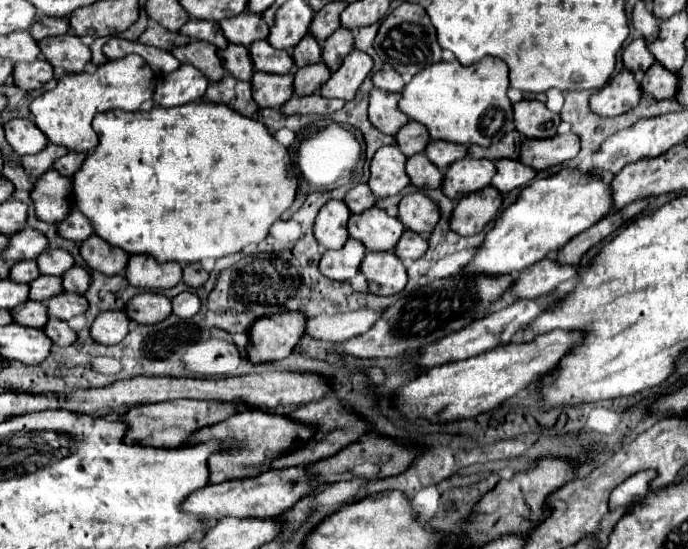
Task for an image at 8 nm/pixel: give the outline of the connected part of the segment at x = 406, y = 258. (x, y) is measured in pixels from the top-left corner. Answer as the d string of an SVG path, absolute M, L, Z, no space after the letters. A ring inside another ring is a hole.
M404 231L404 235L400 237L400 241L394 247L394 255L404 265L408 265L408 263L420 259L426 253L426 249L428 249L428 241L424 237L420 237L420 235L412 233L412 231Z

